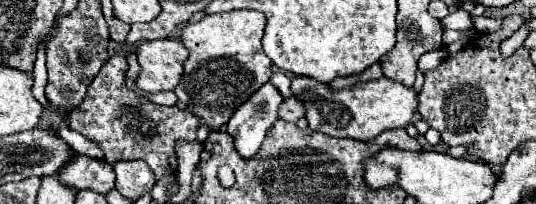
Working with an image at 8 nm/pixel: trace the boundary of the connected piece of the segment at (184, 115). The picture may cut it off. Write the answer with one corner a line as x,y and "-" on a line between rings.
122,54
112,56
102,66
82,104
68,114
70,128
96,142
104,150
108,164
120,160
144,160
158,180
166,174
176,174
176,140
196,140
200,120
190,110
180,110
178,106
158,106
138,92
128,90
126,70
128,62

